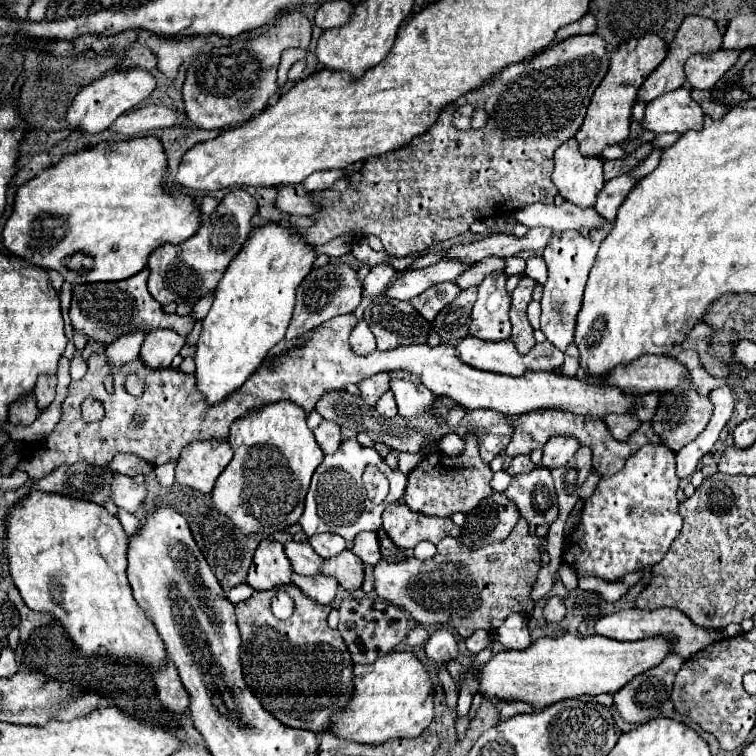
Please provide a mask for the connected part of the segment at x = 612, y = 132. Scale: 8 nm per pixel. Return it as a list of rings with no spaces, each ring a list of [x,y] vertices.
[[[656,35],[630,39],[628,43],[620,45],[614,51],[614,55],[610,59],[608,73],[606,73],[604,81],[600,83],[600,87],[594,91],[594,97],[586,111],[584,123],[576,133],[576,141],[580,145],[582,155],[600,157],[608,145],[624,145],[626,143],[628,133],[630,133],[628,127],[630,127],[632,107],[636,103],[636,93],[638,93],[640,85],[646,81],[646,77],[658,67],[658,63],[664,57],[666,57],[666,45]]]

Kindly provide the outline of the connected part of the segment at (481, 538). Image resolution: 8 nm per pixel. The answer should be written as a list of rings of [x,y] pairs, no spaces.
[[[494,491],[466,515],[460,541],[472,549],[484,547],[494,541],[504,541],[518,519],[520,511],[514,507],[514,503],[508,501],[504,493]]]

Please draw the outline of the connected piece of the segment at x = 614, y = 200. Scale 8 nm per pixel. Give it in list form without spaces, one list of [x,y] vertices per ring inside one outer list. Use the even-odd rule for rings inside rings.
[[[624,173],[620,177],[614,177],[610,181],[606,181],[604,189],[598,193],[598,201],[596,201],[596,211],[608,219],[608,223],[614,223],[616,213],[620,209],[620,205],[624,203],[624,199],[628,197],[628,193],[636,187],[636,183],[640,183],[640,179],[636,179],[630,173]]]

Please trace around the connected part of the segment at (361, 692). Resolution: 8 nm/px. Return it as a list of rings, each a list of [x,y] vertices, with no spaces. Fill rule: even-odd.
[[[392,651],[370,665],[354,667],[354,697],[348,707],[334,717],[332,731],[344,739],[352,739],[358,743],[384,743],[388,739],[398,737],[418,737],[434,719],[434,699],[436,691],[430,679],[430,671],[412,651]]]

